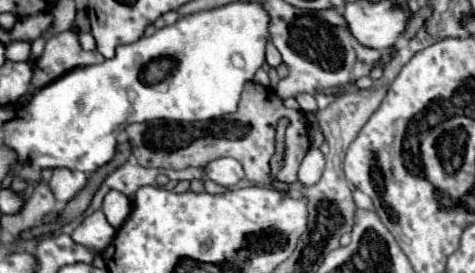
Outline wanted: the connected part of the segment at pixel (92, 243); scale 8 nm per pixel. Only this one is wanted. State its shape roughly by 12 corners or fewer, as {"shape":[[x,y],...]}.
{"shape":[[103,211],[71,233],[79,245],[103,251],[115,237]]}

